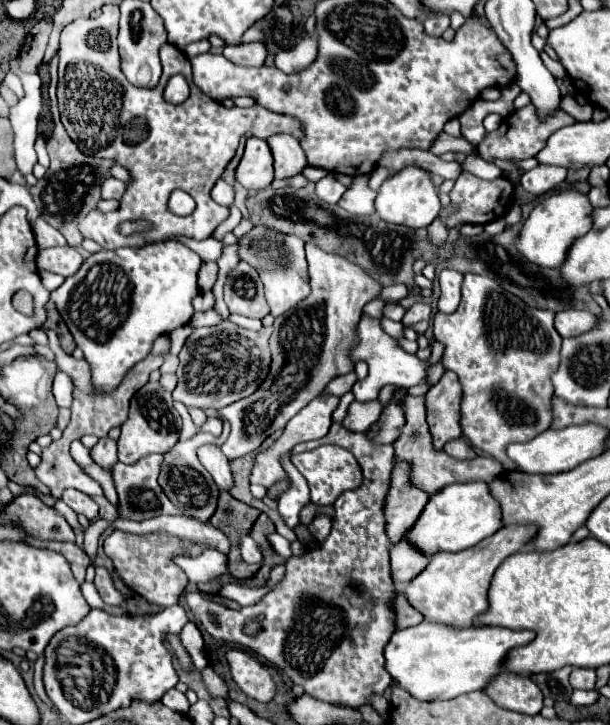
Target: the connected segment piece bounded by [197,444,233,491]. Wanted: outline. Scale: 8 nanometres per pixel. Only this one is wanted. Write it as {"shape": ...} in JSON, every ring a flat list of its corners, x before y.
{"shape":[[213,444,203,445,197,450,197,456,201,464,211,473,215,483,221,489,229,491,229,487,233,485,233,477,231,477,229,460,220,448]]}

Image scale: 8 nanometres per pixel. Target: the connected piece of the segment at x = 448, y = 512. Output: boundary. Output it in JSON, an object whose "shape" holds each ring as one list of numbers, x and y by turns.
{"shape":[[455,483,447,485,435,495,431,495,429,503,425,505,423,513,415,521,415,525,403,535,411,547,415,547,419,553,431,557,435,551,449,551,457,553,467,547,477,545,485,537,493,535,501,527,501,513,499,503,489,497,487,483]]}

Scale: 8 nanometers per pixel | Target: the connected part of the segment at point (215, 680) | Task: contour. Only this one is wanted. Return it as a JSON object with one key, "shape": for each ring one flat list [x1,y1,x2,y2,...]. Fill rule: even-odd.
{"shape":[[207,665,207,667,201,671,201,679,203,679,203,685,205,685,205,689,209,691,209,695,211,695,211,697,229,699,227,685,225,685,223,677,213,669,213,665]]}

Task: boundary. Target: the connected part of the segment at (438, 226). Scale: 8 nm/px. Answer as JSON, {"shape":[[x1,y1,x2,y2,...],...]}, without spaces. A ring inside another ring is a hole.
{"shape":[[441,215,429,225,429,237,431,237,431,241,433,241,435,245,441,245,441,243,449,237,447,225,445,225,445,221,441,219]]}

